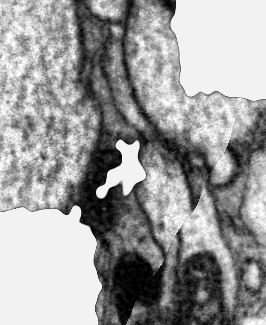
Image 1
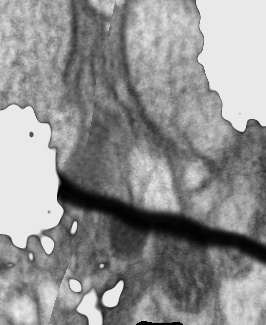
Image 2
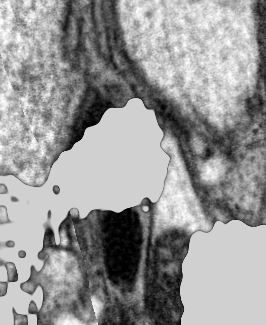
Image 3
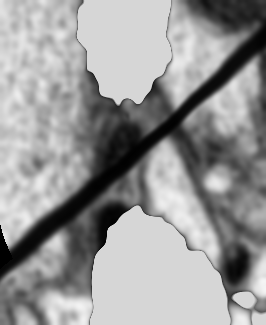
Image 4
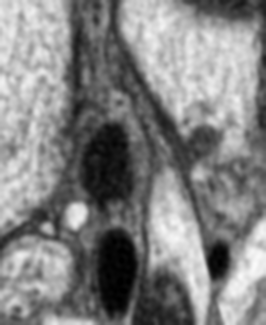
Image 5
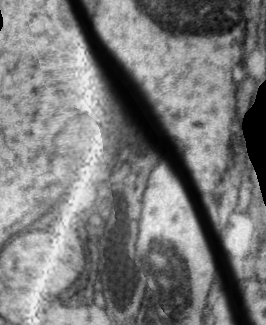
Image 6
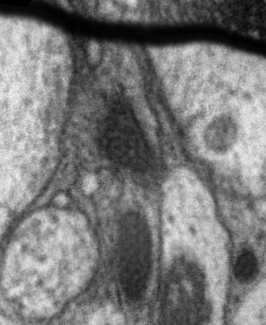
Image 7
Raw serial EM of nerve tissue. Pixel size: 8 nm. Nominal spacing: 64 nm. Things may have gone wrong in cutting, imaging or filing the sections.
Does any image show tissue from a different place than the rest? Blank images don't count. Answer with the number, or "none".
none

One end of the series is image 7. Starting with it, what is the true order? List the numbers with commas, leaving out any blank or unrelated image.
7, 6, 5, 4, 3, 2, 1

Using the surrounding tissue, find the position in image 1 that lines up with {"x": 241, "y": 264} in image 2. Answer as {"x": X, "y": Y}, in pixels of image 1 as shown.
{"x": 263, "y": 300}

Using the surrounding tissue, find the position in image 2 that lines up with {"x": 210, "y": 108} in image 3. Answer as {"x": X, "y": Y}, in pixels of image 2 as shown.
{"x": 207, "y": 144}

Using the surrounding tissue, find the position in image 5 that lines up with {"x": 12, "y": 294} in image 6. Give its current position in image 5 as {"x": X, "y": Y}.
{"x": 7, "y": 293}

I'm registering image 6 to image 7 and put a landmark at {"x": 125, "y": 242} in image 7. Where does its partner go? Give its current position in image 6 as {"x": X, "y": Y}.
{"x": 115, "y": 258}

